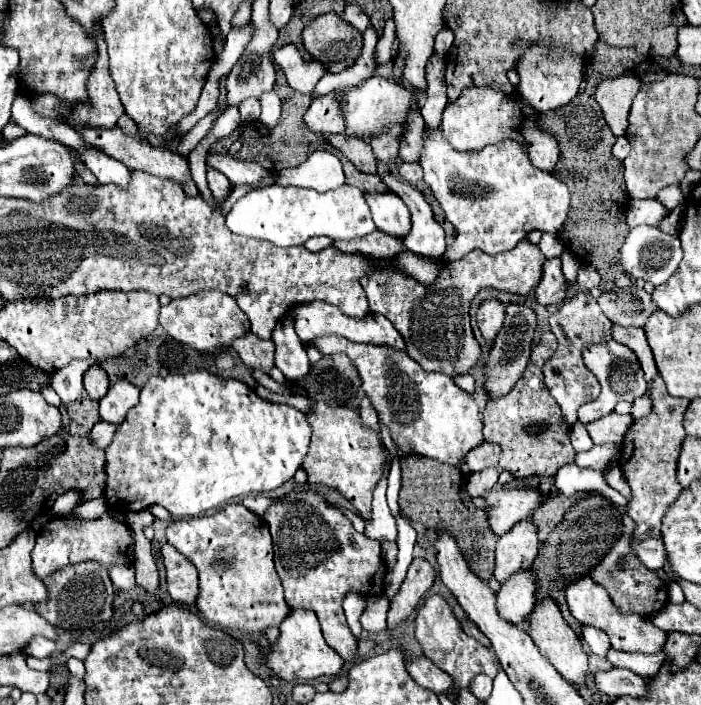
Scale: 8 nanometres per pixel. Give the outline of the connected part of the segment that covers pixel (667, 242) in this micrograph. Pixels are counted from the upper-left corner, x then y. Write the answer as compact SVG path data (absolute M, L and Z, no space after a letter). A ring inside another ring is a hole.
M644 224L644 226L630 228L630 232L626 234L620 246L620 264L624 272L634 280L644 280L654 286L660 286L662 282L666 282L676 272L680 260L682 260L682 248L680 248L678 236L662 232L656 226Z

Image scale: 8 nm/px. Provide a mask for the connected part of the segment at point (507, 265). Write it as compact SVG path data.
M520 240L516 248L488 256L482 250L472 250L454 264L442 262L442 272L436 284L422 286L416 280L396 270L378 270L362 278L370 310L390 318L394 328L406 342L406 352L428 372L444 372L448 376L468 374L482 356L470 324L469 308L472 298L482 288L498 288L506 292L526 294L542 276L544 254L530 240Z

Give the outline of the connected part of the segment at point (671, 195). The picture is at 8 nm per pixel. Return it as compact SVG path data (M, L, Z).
M676 184L676 186L666 186L664 190L660 190L660 194L656 196L664 206L666 206L666 210L670 212L670 210L674 210L680 202L682 202L682 190L680 190L680 186Z

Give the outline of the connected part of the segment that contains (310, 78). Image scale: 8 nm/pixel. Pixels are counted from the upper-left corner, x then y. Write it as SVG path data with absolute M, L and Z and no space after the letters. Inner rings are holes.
M286 45L272 53L275 64L284 68L284 74L288 78L288 84L302 94L312 94L312 88L316 82L328 74L326 66L316 60L303 60L294 45Z

